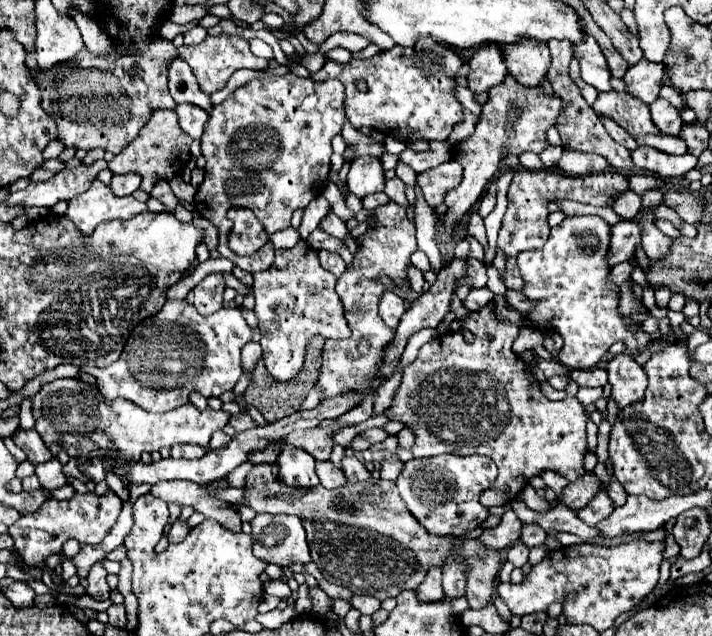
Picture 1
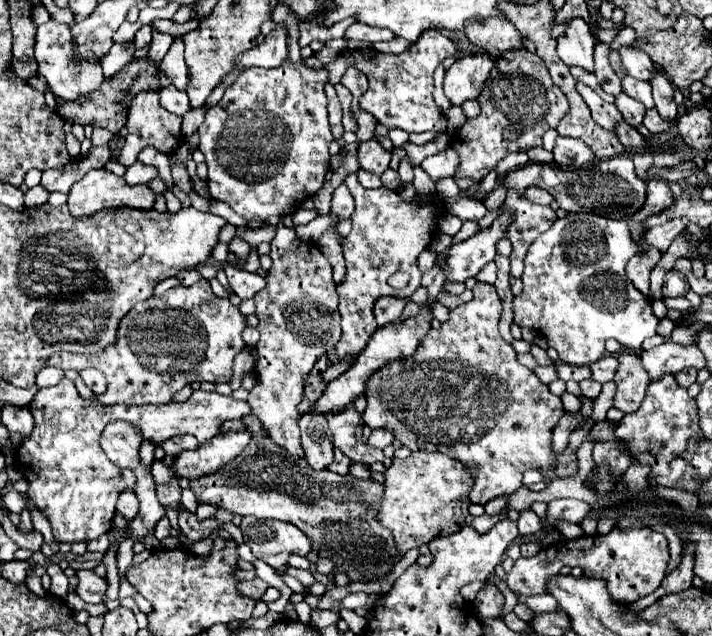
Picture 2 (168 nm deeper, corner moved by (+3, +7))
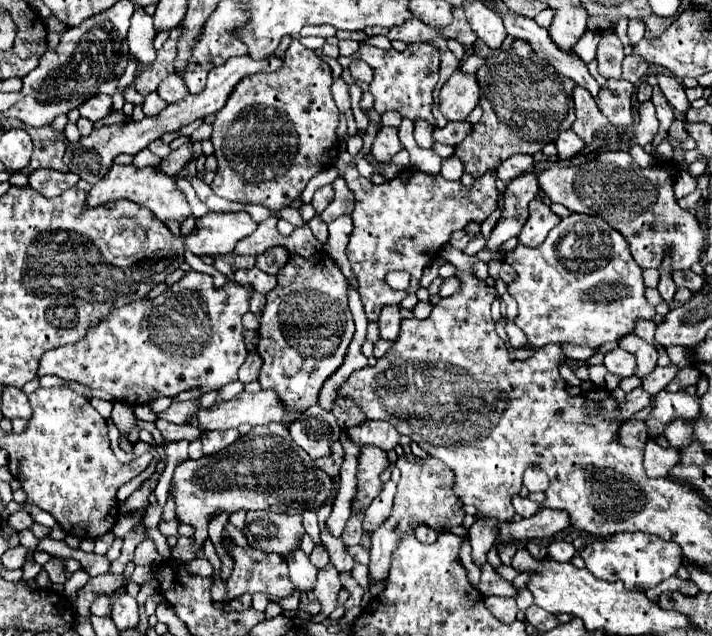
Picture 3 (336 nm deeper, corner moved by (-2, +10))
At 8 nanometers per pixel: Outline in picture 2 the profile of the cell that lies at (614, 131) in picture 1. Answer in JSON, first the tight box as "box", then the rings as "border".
{"box":[575,83,623,129],"border":[[[577,83],[575,89],[577,89],[579,95],[585,99],[587,107],[591,109],[593,119],[595,119],[601,127],[605,127],[605,129],[615,129],[615,123],[619,123],[619,119],[623,119],[623,117],[619,115],[619,109],[617,109],[615,105],[605,103],[605,101],[603,101],[591,87],[587,87],[585,83]]]}

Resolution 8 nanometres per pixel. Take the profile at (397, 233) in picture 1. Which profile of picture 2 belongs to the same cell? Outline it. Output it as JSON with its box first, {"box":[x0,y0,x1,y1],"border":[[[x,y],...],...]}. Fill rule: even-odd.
{"box":[331,175,441,363],"border":[[[347,175],[345,185],[349,187],[353,199],[355,199],[355,213],[351,215],[353,229],[347,237],[341,239],[343,255],[347,261],[347,275],[345,283],[337,287],[339,293],[339,313],[341,313],[341,327],[343,337],[331,351],[331,363],[339,363],[345,355],[355,355],[363,351],[371,335],[377,331],[377,323],[373,321],[373,305],[383,295],[395,295],[395,297],[411,297],[415,289],[421,287],[421,271],[417,267],[417,257],[421,251],[425,251],[431,243],[431,239],[439,231],[439,215],[441,209],[437,201],[441,201],[437,195],[423,195],[415,197],[411,201],[401,199],[401,195],[393,189],[365,189],[359,185],[357,175]],[[407,271],[411,275],[411,281],[405,289],[393,289],[387,285],[387,279],[397,273]]]}

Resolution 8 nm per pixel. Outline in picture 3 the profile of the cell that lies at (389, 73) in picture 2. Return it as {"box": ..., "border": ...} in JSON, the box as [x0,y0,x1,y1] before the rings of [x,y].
{"box":[338,42,440,126],"border":[[[418,42],[410,44],[404,52],[398,52],[394,48],[380,50],[374,46],[362,44],[358,52],[352,56],[338,56],[338,62],[342,68],[348,68],[354,60],[364,60],[374,70],[374,80],[370,82],[370,94],[374,96],[374,110],[378,114],[384,114],[386,110],[398,112],[402,118],[408,118],[412,122],[426,120],[432,126],[436,124],[432,116],[432,92],[438,82],[438,68],[440,68],[440,50],[434,44]]]}

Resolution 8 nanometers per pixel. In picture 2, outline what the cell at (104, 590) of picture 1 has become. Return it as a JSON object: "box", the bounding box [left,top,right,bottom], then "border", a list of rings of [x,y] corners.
{"box":[75,569,107,603],"border":[[[81,569],[77,571],[79,585],[75,593],[85,601],[85,603],[101,603],[103,595],[107,591],[107,583],[103,577],[97,577],[91,569]]]}

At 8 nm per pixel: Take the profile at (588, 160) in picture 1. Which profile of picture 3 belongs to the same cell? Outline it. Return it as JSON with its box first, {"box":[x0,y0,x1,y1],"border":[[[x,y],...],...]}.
{"box":[554,130,586,162],"border":[[[572,130],[562,132],[554,144],[556,144],[556,148],[558,148],[558,158],[560,158],[562,162],[570,162],[570,160],[578,158],[578,156],[582,154],[584,146],[586,146],[584,140],[580,140]]]}

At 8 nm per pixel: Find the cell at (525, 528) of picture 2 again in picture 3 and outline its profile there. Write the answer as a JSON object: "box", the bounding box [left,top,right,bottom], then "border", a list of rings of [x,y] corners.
{"box":[512,496,540,518],"border":[[[514,496],[514,498],[512,498],[512,504],[514,504],[514,510],[516,510],[522,518],[530,518],[530,516],[534,516],[534,514],[540,510],[540,506],[538,506],[536,502],[532,502],[532,500],[528,500],[528,498],[520,498],[520,496]]]}

